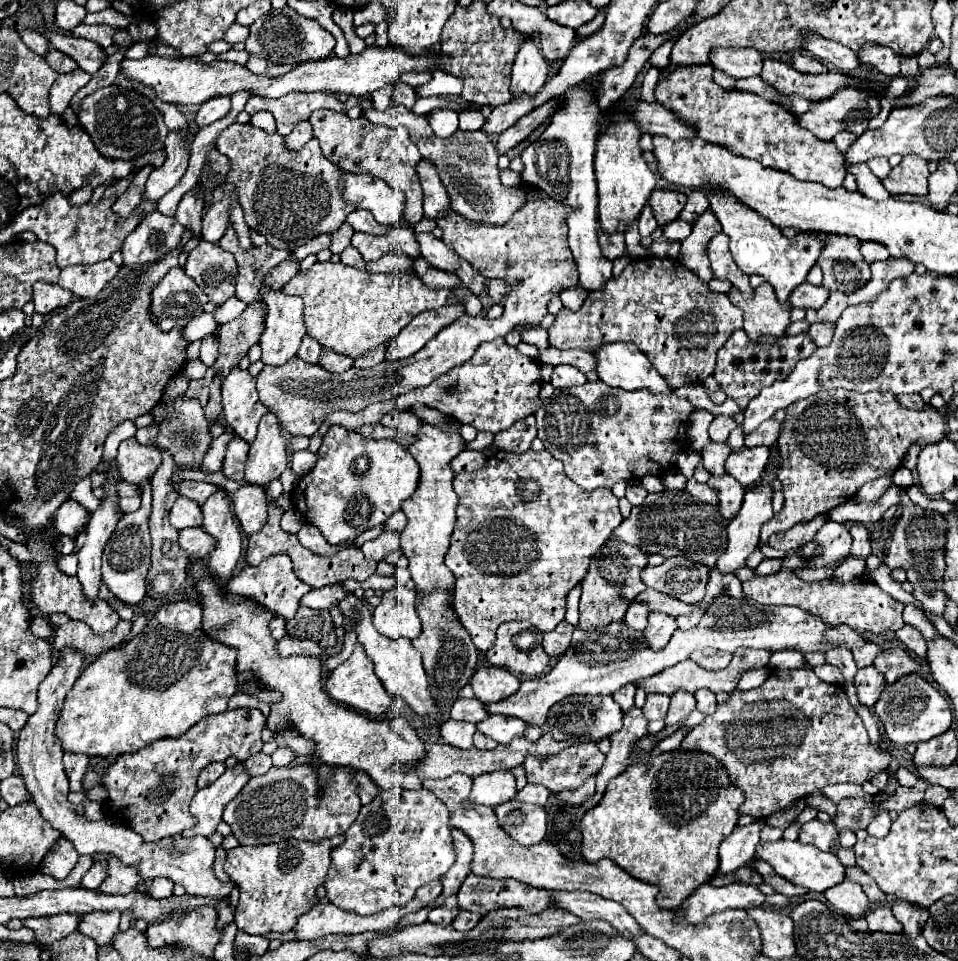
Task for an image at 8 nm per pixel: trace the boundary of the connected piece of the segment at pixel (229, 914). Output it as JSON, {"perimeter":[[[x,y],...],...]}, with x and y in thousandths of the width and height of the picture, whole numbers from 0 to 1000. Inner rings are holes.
{"perimeter":[[[233,939],[233,941],[229,941],[229,943],[227,943],[227,951],[229,951],[227,964],[235,966],[235,961],[243,957],[243,945],[241,945],[241,941],[239,941],[239,939],[237,939],[237,941],[235,941],[235,939]]]}

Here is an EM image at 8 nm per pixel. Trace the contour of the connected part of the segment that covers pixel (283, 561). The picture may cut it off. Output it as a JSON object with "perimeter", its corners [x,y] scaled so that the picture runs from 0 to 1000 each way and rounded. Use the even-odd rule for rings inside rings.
{"perimeter":[[[289,576],[289,579],[281,579],[279,583],[275,583],[270,589],[258,589],[254,591],[235,612],[237,616],[256,620],[256,622],[264,622],[266,626],[270,626],[272,631],[277,631],[279,635],[287,637],[293,643],[306,643],[308,637],[312,635],[312,622],[316,618],[320,618],[325,612],[320,608],[316,608],[304,591],[304,583],[297,576]]]}

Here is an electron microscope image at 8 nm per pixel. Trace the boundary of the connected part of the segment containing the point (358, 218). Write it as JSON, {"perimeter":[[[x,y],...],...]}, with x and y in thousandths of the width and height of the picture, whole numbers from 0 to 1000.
{"perimeter":[[[371,219],[371,221],[366,221],[366,225],[362,225],[360,231],[368,235],[372,241],[381,241],[390,246],[404,243],[408,239],[402,233],[391,231],[389,225],[387,225],[387,221],[383,221],[383,219]]]}

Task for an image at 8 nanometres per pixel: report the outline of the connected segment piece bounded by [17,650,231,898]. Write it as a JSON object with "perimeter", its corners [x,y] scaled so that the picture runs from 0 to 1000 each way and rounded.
{"perimeter":[[[66,676],[66,681],[59,685],[57,693],[53,695],[51,703],[41,714],[41,737],[34,745],[30,745],[28,753],[20,762],[18,770],[18,795],[20,805],[26,812],[26,818],[30,826],[34,828],[34,835],[43,843],[45,851],[62,864],[72,876],[76,876],[78,884],[82,889],[99,889],[110,887],[124,893],[128,899],[141,903],[149,916],[160,916],[164,912],[178,914],[183,920],[193,922],[195,930],[201,932],[227,932],[237,934],[241,930],[241,920],[233,920],[222,909],[222,893],[224,882],[222,878],[212,872],[191,872],[189,868],[170,872],[166,876],[151,876],[143,866],[139,866],[135,860],[130,860],[126,853],[120,853],[118,849],[108,849],[101,855],[91,853],[89,849],[82,849],[78,843],[74,843],[74,837],[70,835],[72,826],[72,814],[66,801],[66,778],[64,772],[57,768],[57,749],[66,737],[66,728],[70,720],[76,716],[78,708],[82,706],[89,689],[87,683],[76,676]]]}

